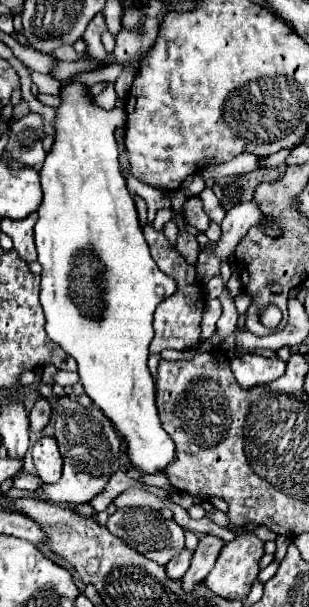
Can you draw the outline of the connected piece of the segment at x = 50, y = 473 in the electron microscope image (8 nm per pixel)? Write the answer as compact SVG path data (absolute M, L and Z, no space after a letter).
M43 436L35 442L33 446L33 462L37 468L37 476L47 482L53 484L61 478L61 454L57 448L57 440L51 436Z

